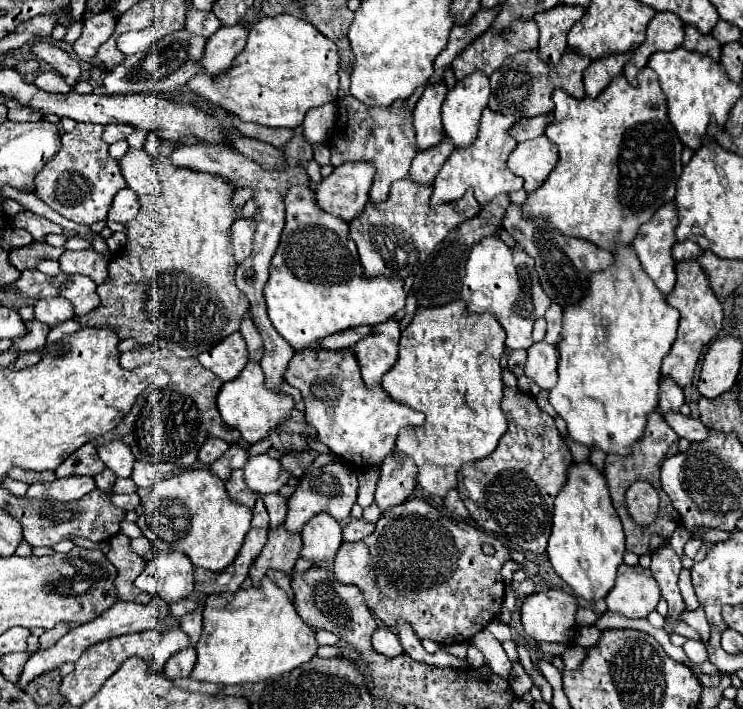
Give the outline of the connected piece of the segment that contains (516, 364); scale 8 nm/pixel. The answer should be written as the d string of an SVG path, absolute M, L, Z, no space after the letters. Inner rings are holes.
M521 349L521 351L511 351L511 353L507 355L507 361L509 361L509 371L511 371L511 373L515 373L517 377L519 377L519 375L523 375L525 357L527 357L527 353L525 353L523 349Z

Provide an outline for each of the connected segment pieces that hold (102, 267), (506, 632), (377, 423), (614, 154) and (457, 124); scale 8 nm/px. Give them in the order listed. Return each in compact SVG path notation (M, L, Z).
M89 249L89 251L65 251L59 257L61 273L65 273L65 275L81 273L81 275L91 277L97 285L107 279L107 263L109 261L103 255L95 253L93 249Z
M495 621L493 623L489 623L487 625L487 629L493 633L493 637L495 639L499 639L499 641L507 641L507 639L511 639L513 637L513 633L511 633L511 627L509 625L497 625Z
M305 349L295 353L285 379L301 391L307 407L305 419L315 427L319 441L357 469L371 465L379 467L383 459L393 453L397 435L403 427L417 429L425 423L425 415L393 401L383 389L367 389L351 349Z
M643 67L639 71L637 87L631 87L623 75L617 75L597 99L573 99L565 91L553 93L555 119L547 125L545 135L559 149L559 163L549 173L545 183L529 193L523 215L547 217L547 223L565 237L577 237L595 243L605 251L615 251L617 245L631 245L639 227L647 223L653 213L673 201L675 183L681 175L681 141L667 117L665 95L659 87L657 73Z
M471 73L457 83L443 101L443 129L455 149L469 147L479 133L481 113L489 101L489 77Z

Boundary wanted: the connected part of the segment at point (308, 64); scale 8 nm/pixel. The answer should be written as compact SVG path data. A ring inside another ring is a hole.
M285 13L277 17L263 17L251 25L247 45L237 59L233 59L229 71L219 77L199 73L189 79L187 87L203 99L225 107L241 121L295 129L303 123L303 117L311 107L337 101L337 69L337 47L311 23Z

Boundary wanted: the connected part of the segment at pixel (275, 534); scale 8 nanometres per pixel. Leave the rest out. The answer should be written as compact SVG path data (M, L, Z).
M279 525L277 529L269 529L269 541L265 543L261 555L255 559L249 573L253 587L259 589L265 573L269 569L277 569L277 565L281 565L283 573L291 573L295 567L295 561L299 559L301 547L303 547L301 537L287 533L283 525Z

